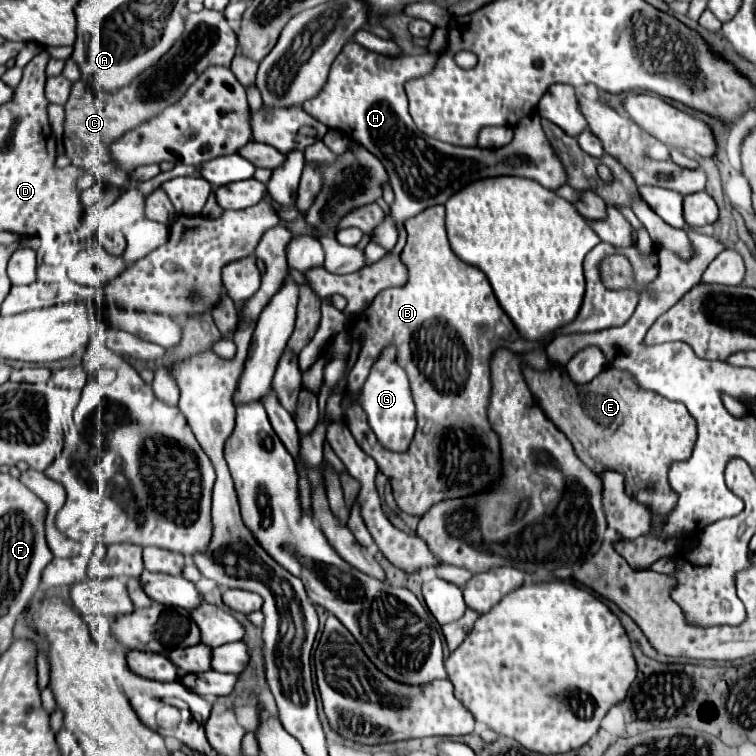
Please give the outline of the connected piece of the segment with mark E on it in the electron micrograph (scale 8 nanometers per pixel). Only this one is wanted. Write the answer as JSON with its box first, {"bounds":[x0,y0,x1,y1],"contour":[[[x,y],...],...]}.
{"bounds":[524,364,696,524],"contour":[[[524,364],[524,378],[546,416],[568,436],[580,460],[594,472],[616,470],[624,476],[628,496],[648,504],[660,524],[674,504],[676,494],[668,486],[668,466],[674,460],[688,460],[696,444],[696,420],[680,402],[646,392],[624,372],[602,370],[596,380],[588,384],[572,384],[566,368],[550,364],[548,370],[538,372]]]}

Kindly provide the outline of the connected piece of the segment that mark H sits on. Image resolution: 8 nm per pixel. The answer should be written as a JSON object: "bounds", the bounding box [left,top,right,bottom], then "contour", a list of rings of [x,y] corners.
{"bounds":[302,42,568,252],"contour":[[[348,42],[336,56],[326,86],[316,98],[302,104],[310,116],[332,130],[346,132],[384,164],[394,190],[394,202],[384,216],[384,224],[378,224],[378,228],[370,232],[370,242],[380,244],[388,252],[398,242],[400,226],[404,226],[408,218],[420,214],[428,206],[444,204],[458,188],[464,188],[474,180],[512,174],[536,180],[550,190],[558,190],[568,182],[564,164],[550,146],[538,114],[524,118],[514,128],[514,140],[496,150],[452,146],[422,134],[408,114],[404,82],[428,74],[436,60],[438,56],[428,52],[420,56],[384,56],[366,50],[356,42]]]}

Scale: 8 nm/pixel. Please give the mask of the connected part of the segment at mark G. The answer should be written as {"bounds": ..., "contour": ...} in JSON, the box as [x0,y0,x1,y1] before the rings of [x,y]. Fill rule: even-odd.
{"bounds":[360,346,416,452],"contour":[[[388,346],[382,352],[380,360],[370,370],[370,376],[368,376],[368,380],[366,380],[364,388],[362,388],[360,406],[368,414],[370,428],[374,430],[374,434],[378,436],[378,440],[386,448],[390,448],[394,452],[406,452],[408,450],[410,440],[412,440],[414,430],[416,430],[416,410],[414,410],[412,396],[410,396],[408,376],[396,364],[396,350],[394,350],[394,346]]]}

